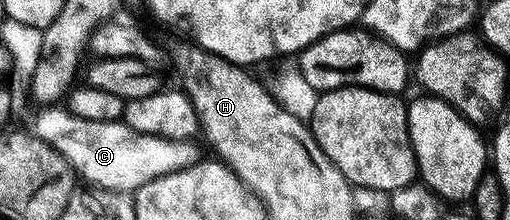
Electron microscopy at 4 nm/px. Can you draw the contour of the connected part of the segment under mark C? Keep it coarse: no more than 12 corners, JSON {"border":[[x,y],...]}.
{"border":[[46,105],[32,134],[104,191],[133,193],[199,162],[160,139]]}

